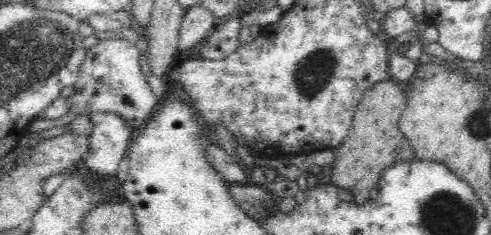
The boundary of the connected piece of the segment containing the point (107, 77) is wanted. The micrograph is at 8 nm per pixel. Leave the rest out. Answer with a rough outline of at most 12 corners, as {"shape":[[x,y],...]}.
{"shape":[[132,42],[88,49],[72,113],[116,113],[151,122],[160,98]]}

